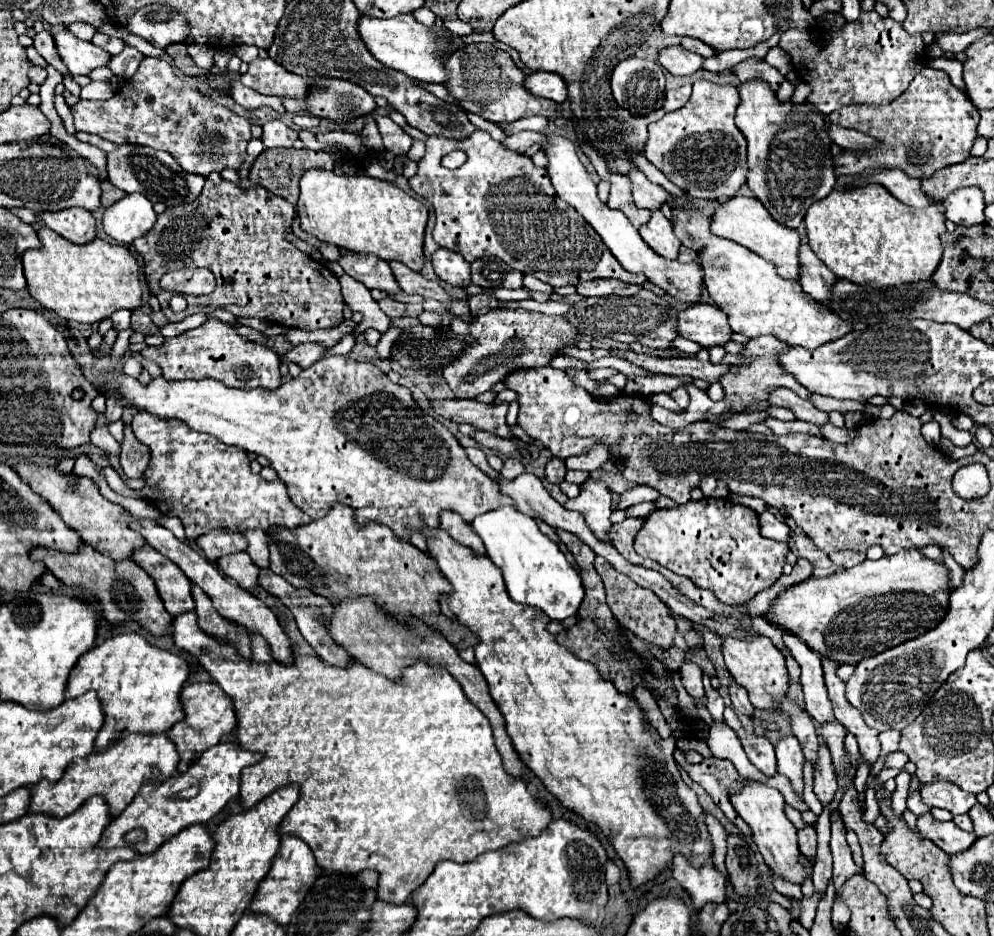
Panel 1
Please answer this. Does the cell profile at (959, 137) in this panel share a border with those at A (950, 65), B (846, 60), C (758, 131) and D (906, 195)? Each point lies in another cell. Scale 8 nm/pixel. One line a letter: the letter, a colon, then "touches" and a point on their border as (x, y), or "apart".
A: touches (948, 77)
B: touches (881, 103)
C: touches (833, 167)
D: touches (906, 173)

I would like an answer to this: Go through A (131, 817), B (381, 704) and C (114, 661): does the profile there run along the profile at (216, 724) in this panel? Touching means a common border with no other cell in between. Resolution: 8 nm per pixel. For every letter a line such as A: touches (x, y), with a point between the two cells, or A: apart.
A: touches (199, 756)
B: touches (228, 697)
C: touches (182, 708)

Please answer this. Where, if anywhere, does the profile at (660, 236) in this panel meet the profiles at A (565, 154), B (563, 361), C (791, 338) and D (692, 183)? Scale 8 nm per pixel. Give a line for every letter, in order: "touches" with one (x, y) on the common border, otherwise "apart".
A: touches (652, 248)
B: apart
C: touches (675, 235)
D: apart

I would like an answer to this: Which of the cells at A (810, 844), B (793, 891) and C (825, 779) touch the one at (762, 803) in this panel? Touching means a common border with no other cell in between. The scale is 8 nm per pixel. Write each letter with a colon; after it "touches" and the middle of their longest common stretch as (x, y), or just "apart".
A: touches (797, 842)
B: touches (782, 876)
C: apart

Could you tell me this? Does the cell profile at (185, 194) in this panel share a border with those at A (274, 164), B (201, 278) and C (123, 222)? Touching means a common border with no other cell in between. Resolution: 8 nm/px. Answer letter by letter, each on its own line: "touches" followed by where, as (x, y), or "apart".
A: apart
B: apart
C: touches (142, 195)

